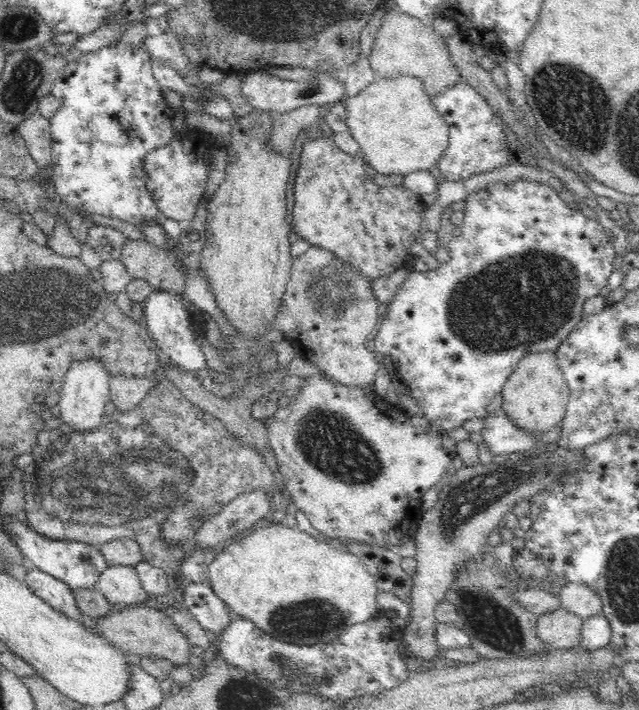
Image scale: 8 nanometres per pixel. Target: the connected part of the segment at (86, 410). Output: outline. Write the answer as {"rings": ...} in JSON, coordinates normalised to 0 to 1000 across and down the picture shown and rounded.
{"rings":[[[131,504],[110,515],[100,535],[95,538],[92,551],[94,592],[100,599],[114,604],[144,607],[155,600],[163,589],[163,575],[169,569],[172,555],[172,534],[175,530],[166,521],[155,504]]]}

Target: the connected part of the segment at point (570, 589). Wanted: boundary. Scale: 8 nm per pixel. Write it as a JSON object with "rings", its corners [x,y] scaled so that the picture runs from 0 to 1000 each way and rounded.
{"rings":[[[889,821],[886,827],[878,827],[876,845],[883,858],[905,866],[912,875],[942,862],[942,844],[930,831],[911,823]]]}

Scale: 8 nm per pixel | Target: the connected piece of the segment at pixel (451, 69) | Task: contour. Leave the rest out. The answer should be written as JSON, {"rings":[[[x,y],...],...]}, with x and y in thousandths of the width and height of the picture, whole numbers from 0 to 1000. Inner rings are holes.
{"rings":[[[617,14],[599,15],[596,27],[596,37],[577,79],[581,94],[590,108],[648,107],[659,113],[665,130],[676,138],[721,115],[717,94],[704,82],[696,55],[679,44],[670,30],[657,30],[653,24]]]}

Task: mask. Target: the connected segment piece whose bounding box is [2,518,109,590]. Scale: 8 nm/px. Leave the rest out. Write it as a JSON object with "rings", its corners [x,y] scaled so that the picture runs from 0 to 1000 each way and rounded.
{"rings":[[[3,730],[3,742],[22,759],[22,766],[28,768],[28,775],[34,776],[41,789],[45,789],[45,799],[61,801],[102,820],[113,831],[147,830],[160,806],[171,800],[155,768],[139,768],[125,762],[77,759],[59,752],[53,745],[41,742],[25,730],[22,732]]]}

